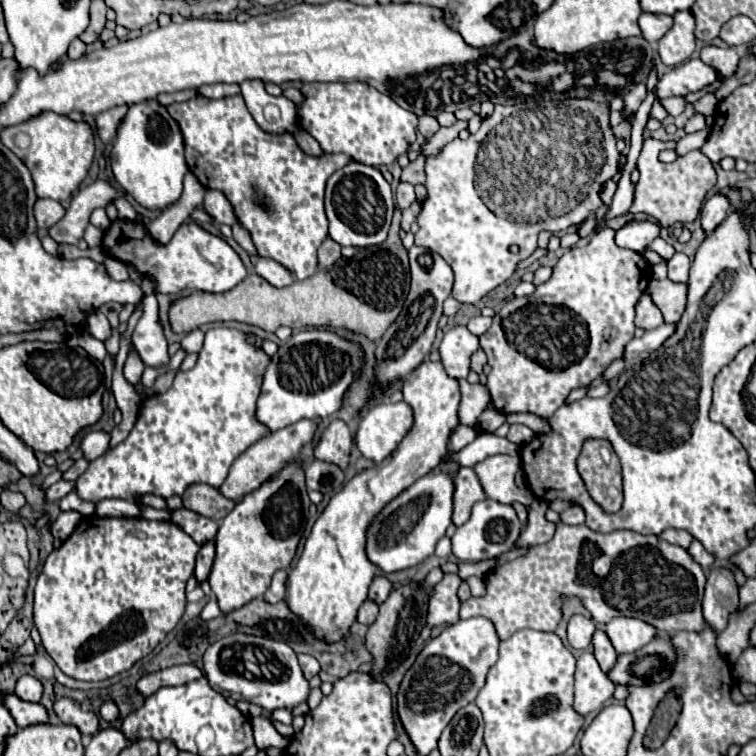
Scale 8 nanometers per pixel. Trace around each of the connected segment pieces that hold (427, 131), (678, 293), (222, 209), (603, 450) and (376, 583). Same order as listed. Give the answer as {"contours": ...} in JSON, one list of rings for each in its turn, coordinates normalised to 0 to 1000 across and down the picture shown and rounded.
{"contours":[[[[557,153],[557,156],[554,156],[554,175],[557,175],[562,183],[570,183],[578,172],[581,172],[578,156],[573,156],[573,153]]],[[[885,368],[880,370],[861,370],[856,378],[858,392],[872,405],[880,426],[896,429],[901,423],[901,415],[906,413],[909,402],[909,376],[893,376]]],[[[274,249],[269,272],[271,272],[274,283],[282,288],[284,296],[303,296],[303,299],[308,299],[313,294],[313,288],[308,286],[308,272],[303,270],[303,265],[300,265],[300,259],[295,254]]],[[[774,582],[769,603],[763,606],[763,622],[787,664],[803,669],[813,661],[798,659],[824,659],[821,614],[806,582]]],[[[499,762],[499,765],[493,767],[493,772],[488,775],[488,791],[491,791],[493,796],[504,799],[504,796],[512,794],[512,788],[515,788],[517,780],[520,780],[520,772],[517,772],[509,762]]]]}

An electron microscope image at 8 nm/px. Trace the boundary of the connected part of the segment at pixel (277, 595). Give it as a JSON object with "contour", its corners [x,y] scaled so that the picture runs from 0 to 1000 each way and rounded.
{"contour":[[[366,754],[361,759],[358,775],[351,783],[351,794],[358,799],[366,799],[377,791],[377,786],[380,786],[380,754]]]}

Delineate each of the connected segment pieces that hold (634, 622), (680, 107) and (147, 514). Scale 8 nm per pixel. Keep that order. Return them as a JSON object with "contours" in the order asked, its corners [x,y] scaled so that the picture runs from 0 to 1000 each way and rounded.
{"contours":[[[[811,817],[806,825],[800,825],[800,836],[819,865],[851,857],[869,839],[861,825],[843,817]]],[[[880,130],[880,132],[874,132],[874,140],[882,146],[882,151],[898,153],[906,146],[909,135],[903,130]]],[[[184,667],[184,672],[187,672],[187,685],[192,685],[192,688],[226,688],[224,675],[205,675],[192,667]]]]}

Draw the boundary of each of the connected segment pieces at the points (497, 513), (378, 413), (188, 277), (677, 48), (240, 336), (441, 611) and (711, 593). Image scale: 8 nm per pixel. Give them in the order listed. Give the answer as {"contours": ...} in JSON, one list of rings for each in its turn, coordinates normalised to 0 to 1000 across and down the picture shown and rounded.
{"contours":[[[[636,661],[626,669],[623,685],[620,690],[615,690],[612,696],[604,698],[604,704],[597,712],[599,720],[599,733],[607,741],[623,741],[623,743],[634,743],[634,741],[644,741],[644,738],[657,738],[660,733],[668,733],[679,725],[681,714],[687,712],[689,704],[689,690],[679,675],[679,669],[671,667],[660,667],[655,661]]],[[[507,532],[488,540],[470,569],[472,595],[493,608],[507,611],[546,563],[546,542],[538,532]]],[[[155,288],[139,304],[134,328],[144,341],[173,349],[187,365],[202,368],[205,381],[213,389],[234,389],[242,384],[290,389],[306,384],[327,365],[316,336],[292,312],[269,304],[258,294],[242,294],[229,310],[229,315],[221,323],[213,323],[194,310],[189,294]]],[[[903,13],[890,19],[890,34],[888,40],[872,53],[869,69],[872,77],[882,85],[882,87],[896,87],[906,79],[911,79],[911,74],[919,66],[919,26],[913,13]]],[[[311,434],[274,437],[261,481],[247,492],[234,492],[221,519],[194,524],[187,532],[181,558],[171,577],[128,608],[118,611],[115,622],[102,632],[99,640],[104,656],[128,667],[139,659],[179,661],[187,653],[205,653],[213,659],[224,659],[231,653],[239,656],[253,640],[276,640],[282,646],[292,646],[311,606],[321,601],[332,587],[358,574],[358,569],[351,566],[351,561],[345,561],[337,550],[348,495],[356,479],[358,474],[348,466],[348,460],[329,452],[327,439]]],[[[589,759],[589,765],[573,775],[570,791],[567,791],[567,810],[565,810],[565,828],[586,828],[589,823],[602,825],[607,823],[607,762],[604,759]]],[[[943,751],[930,791],[930,815],[938,831],[943,831],[946,839],[954,839],[962,831],[964,812],[972,810],[975,802],[978,786],[970,757],[964,751]]]]}

